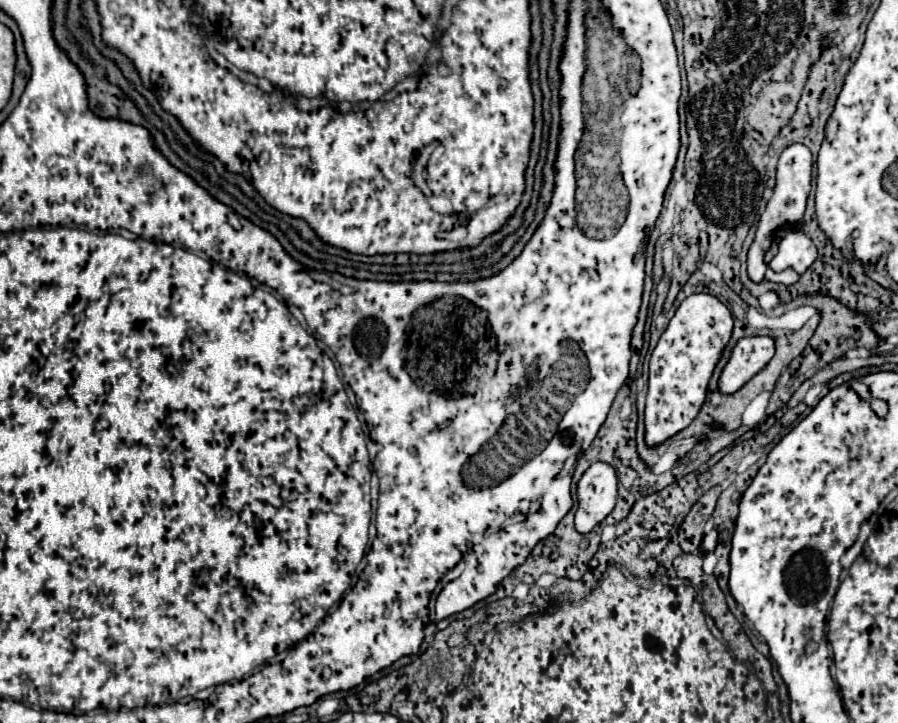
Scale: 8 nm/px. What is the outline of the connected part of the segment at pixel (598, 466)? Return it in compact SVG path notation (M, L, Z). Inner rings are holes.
M594 462L577 484L578 510L576 530L586 534L598 522L602 522L616 504L618 478L610 464Z

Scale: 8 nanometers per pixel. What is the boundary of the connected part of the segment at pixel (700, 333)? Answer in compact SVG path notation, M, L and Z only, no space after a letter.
M692 294L678 306L650 356L650 384L644 410L646 446L660 446L698 416L714 368L732 336L732 326L730 310L712 294Z

